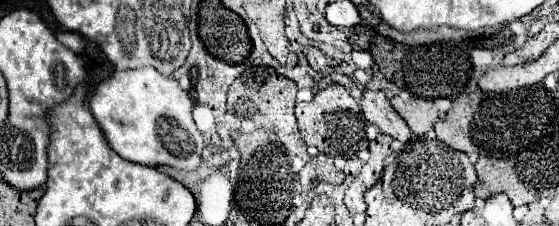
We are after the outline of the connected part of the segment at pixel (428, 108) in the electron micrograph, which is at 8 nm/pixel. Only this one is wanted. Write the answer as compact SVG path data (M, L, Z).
M392 96L390 102L400 112L400 116L406 120L408 128L418 136L426 134L434 126L434 122L440 118L438 108L430 100L412 98L410 102L404 102L400 96Z

